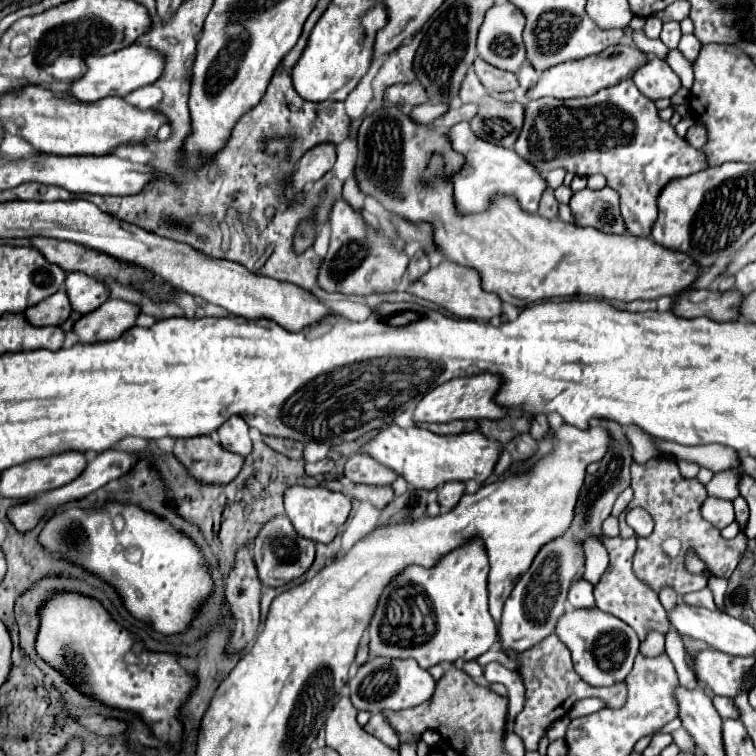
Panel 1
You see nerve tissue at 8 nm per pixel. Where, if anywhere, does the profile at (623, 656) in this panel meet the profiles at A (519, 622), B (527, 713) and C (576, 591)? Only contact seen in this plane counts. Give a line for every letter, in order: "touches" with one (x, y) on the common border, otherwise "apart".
A: touches (557, 620)
B: touches (578, 673)
C: touches (581, 607)

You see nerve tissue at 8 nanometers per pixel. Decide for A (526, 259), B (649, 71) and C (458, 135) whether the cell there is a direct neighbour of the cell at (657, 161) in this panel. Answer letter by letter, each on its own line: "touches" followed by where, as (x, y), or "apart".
A: touches (639, 236)
B: touches (641, 92)
C: touches (528, 162)

